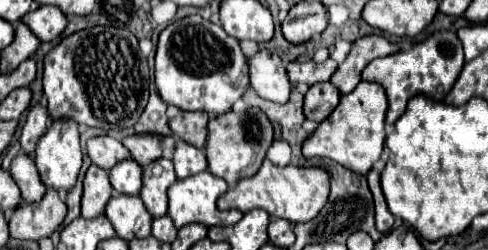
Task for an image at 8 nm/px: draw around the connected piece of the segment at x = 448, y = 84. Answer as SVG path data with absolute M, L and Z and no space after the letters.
M439 32L429 36L427 40L419 42L411 50L403 50L385 58L371 60L363 70L365 82L377 82L385 88L389 98L389 110L387 110L387 124L395 124L399 116L405 112L405 106L409 98L421 94L431 100L443 100L447 92L453 88L459 72L463 68L463 46L455 32Z

